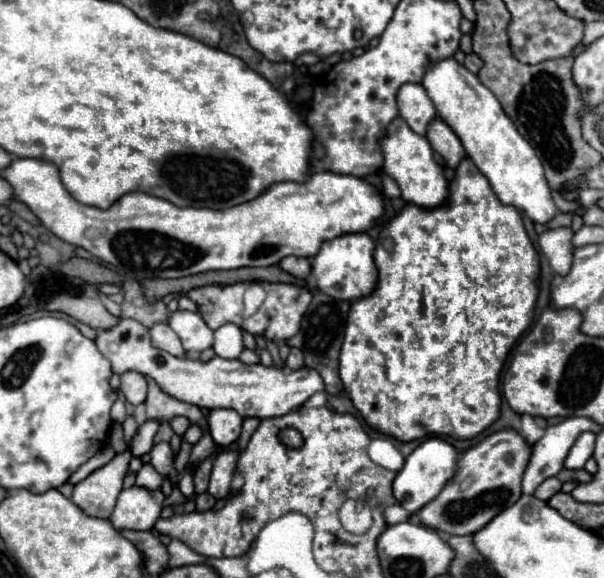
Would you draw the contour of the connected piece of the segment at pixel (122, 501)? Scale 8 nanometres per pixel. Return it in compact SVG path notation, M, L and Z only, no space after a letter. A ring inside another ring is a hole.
M133 486L119 494L109 520L117 530L151 530L161 514L161 504L161 490L151 492L147 488Z

